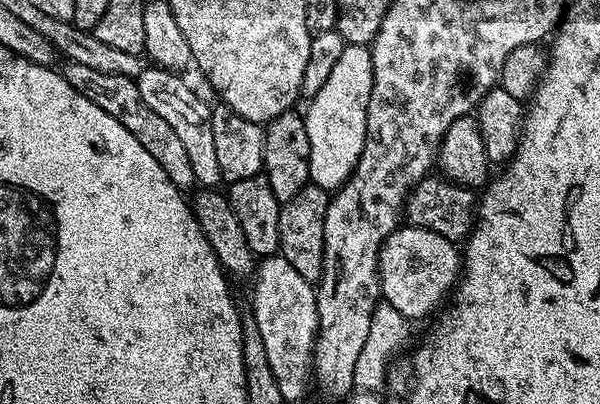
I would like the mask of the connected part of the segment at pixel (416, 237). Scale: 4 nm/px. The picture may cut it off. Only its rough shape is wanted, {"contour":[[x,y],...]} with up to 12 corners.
{"contour":[[402,224],[382,243],[384,304],[436,314],[462,272],[454,242]]}

